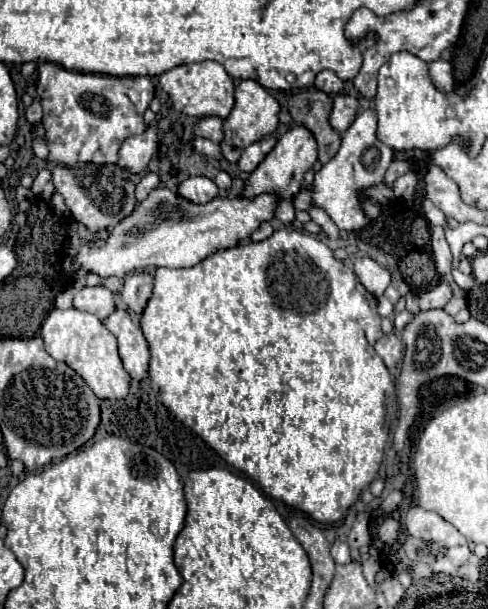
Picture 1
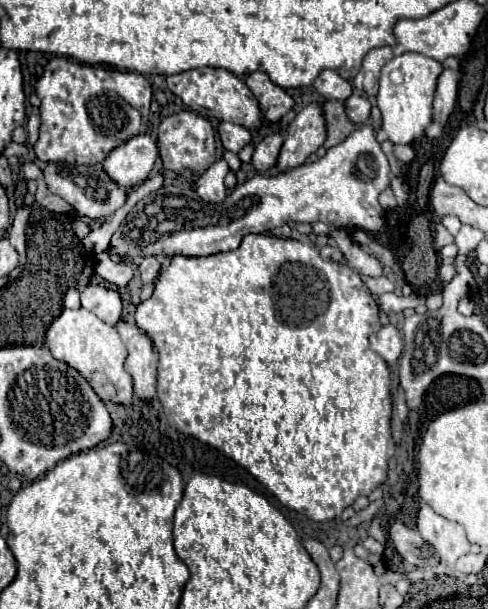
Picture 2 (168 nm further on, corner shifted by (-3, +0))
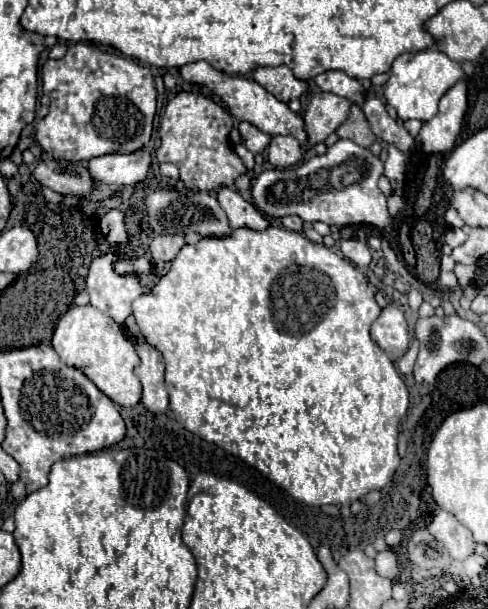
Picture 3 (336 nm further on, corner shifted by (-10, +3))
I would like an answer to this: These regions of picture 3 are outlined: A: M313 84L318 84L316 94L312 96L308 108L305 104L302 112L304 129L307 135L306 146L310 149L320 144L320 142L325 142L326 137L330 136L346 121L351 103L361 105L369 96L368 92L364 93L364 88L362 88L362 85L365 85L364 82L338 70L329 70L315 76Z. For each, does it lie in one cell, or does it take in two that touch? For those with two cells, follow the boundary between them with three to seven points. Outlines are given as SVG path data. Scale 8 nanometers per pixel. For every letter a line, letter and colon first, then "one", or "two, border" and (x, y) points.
A: two, border (317, 90), (330, 91), (344, 97), (350, 103)

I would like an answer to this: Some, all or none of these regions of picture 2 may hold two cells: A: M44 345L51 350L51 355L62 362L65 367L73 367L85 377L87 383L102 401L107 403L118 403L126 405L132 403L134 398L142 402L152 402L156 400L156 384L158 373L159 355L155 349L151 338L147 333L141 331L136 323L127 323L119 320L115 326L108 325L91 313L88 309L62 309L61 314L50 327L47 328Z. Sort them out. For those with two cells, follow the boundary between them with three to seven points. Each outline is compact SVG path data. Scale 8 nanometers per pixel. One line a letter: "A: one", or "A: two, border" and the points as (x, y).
A: two, border (113, 326), (116, 328), (127, 351), (123, 367), (130, 374), (132, 392), (135, 396)

